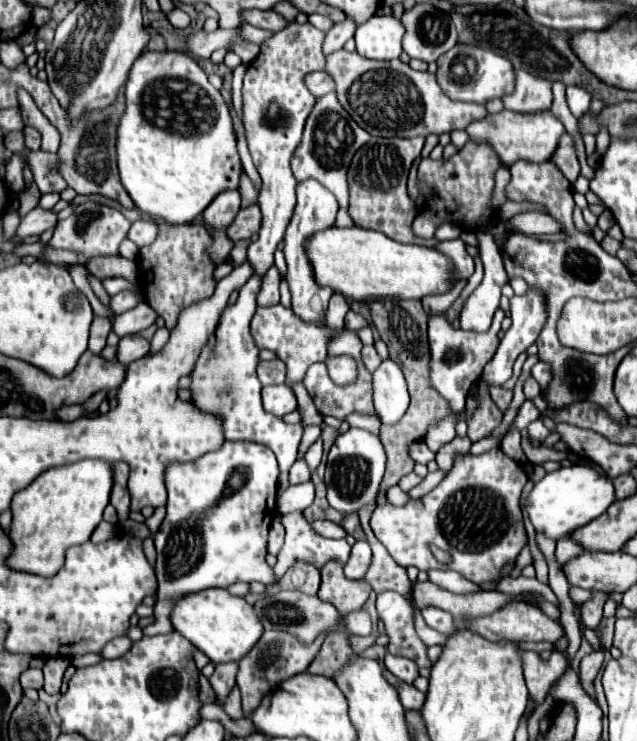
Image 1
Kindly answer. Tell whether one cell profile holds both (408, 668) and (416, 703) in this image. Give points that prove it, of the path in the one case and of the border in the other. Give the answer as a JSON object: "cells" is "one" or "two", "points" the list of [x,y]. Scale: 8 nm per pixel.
{"cells":"two","points":[[384,668],[388,669],[392,674],[394,674],[394,676],[400,678],[401,681],[407,682],[408,684],[413,684]]}

